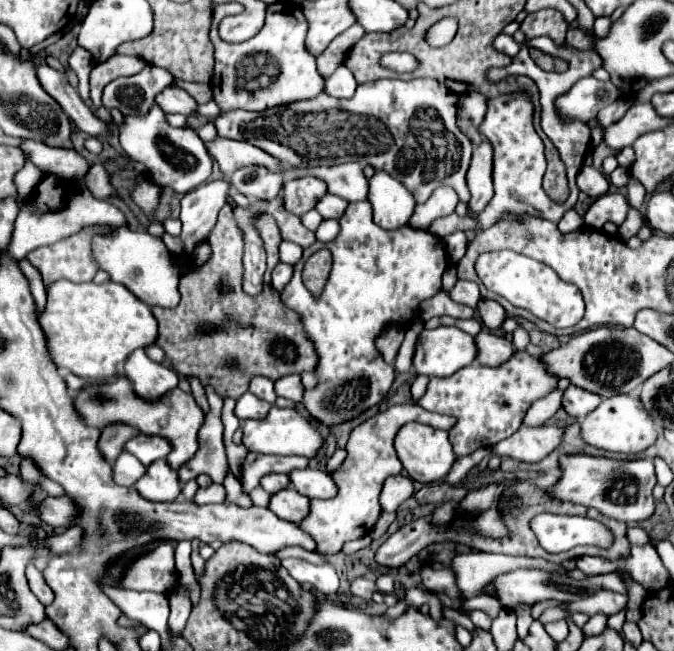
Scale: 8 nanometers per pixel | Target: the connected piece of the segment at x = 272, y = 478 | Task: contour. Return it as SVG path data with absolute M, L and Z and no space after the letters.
M273 473L273 475L265 475L265 479L261 479L261 487L263 487L269 495L275 495L275 493L279 493L281 489L287 489L289 485L291 485L289 475L277 475L277 473Z

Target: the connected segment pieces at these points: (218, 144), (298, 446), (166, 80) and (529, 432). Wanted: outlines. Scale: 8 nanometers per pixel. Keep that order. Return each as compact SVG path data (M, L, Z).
M215 137L213 141L205 141L205 147L207 147L209 155L219 163L223 175L233 175L233 171L237 171L245 165L265 165L271 171L283 169L281 161L273 159L269 153L261 151L259 147L255 147L247 141Z
M273 407L273 411L269 411L269 415L261 421L245 421L243 425L243 445L249 451L257 451L257 453L271 453L271 455L303 455L303 457L315 457L319 453L319 449L323 447L323 435L321 429L305 419L303 415L299 415L295 409L279 409Z
M147 65L137 75L111 81L103 91L103 105L107 109L117 107L123 115L145 115L153 107L155 95L163 91L171 81L173 77L169 71Z
M523 425L509 439L503 439L501 443L493 445L493 453L517 461L537 463L561 443L561 433L563 433L561 427L557 425L541 425L541 427Z

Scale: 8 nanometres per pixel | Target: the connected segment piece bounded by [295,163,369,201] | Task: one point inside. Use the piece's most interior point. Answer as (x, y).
(347, 180)

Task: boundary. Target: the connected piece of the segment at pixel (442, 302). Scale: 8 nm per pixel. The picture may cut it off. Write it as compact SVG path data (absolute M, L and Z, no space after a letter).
M439 291L437 295L421 303L421 319L429 321L431 317L441 317L441 315L449 315L455 319L469 319L471 315L475 315L475 311L467 305L455 303L449 295L445 295L445 291Z

